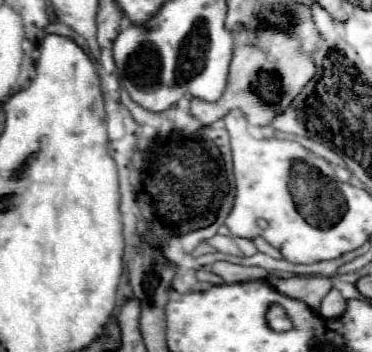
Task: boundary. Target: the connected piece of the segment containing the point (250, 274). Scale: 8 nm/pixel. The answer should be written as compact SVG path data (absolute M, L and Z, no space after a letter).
M214 263L210 267L212 273L220 275L224 283L246 283L246 281L264 281L268 279L268 271L262 267L242 267L232 263Z

